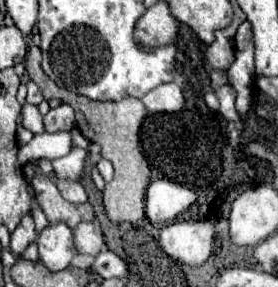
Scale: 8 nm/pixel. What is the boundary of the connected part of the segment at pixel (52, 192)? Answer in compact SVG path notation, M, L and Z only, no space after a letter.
M37 173L33 179L31 179L31 185L35 189L35 199L37 203L41 205L43 213L47 215L49 223L55 225L55 223L67 223L71 229L75 229L81 219L83 219L83 213L81 213L81 207L75 205L75 203L69 203L67 199L63 199L63 195L59 193L57 185L51 181L51 177L43 175L43 173Z

